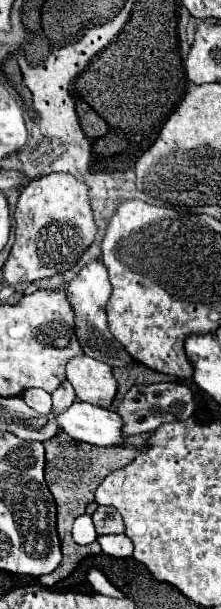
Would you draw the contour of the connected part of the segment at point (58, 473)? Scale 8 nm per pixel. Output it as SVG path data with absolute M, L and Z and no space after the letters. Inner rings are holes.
M59 432L57 436L45 440L43 446L45 446L45 458L47 458L45 460L45 482L47 482L51 494L53 494L53 498L57 502L57 532L59 532L61 546L63 546L63 562L55 572L51 572L47 576L41 576L39 580L41 580L43 586L53 586L55 582L67 578L85 556L101 552L99 544L79 546L77 542L73 542L73 538L71 538L73 520L85 512L89 502L95 500L95 490L103 482L103 478L109 476L111 472L127 466L143 450L141 448L101 448L101 446L91 446L91 444L85 444L85 442L75 442L65 432Z

